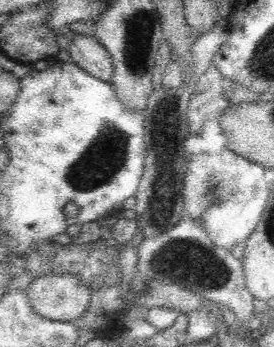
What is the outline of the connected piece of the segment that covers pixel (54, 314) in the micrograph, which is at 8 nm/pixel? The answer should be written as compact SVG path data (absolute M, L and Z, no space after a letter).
M51 272L36 277L23 294L40 316L58 322L75 321L90 304L90 289L86 283L70 274Z

